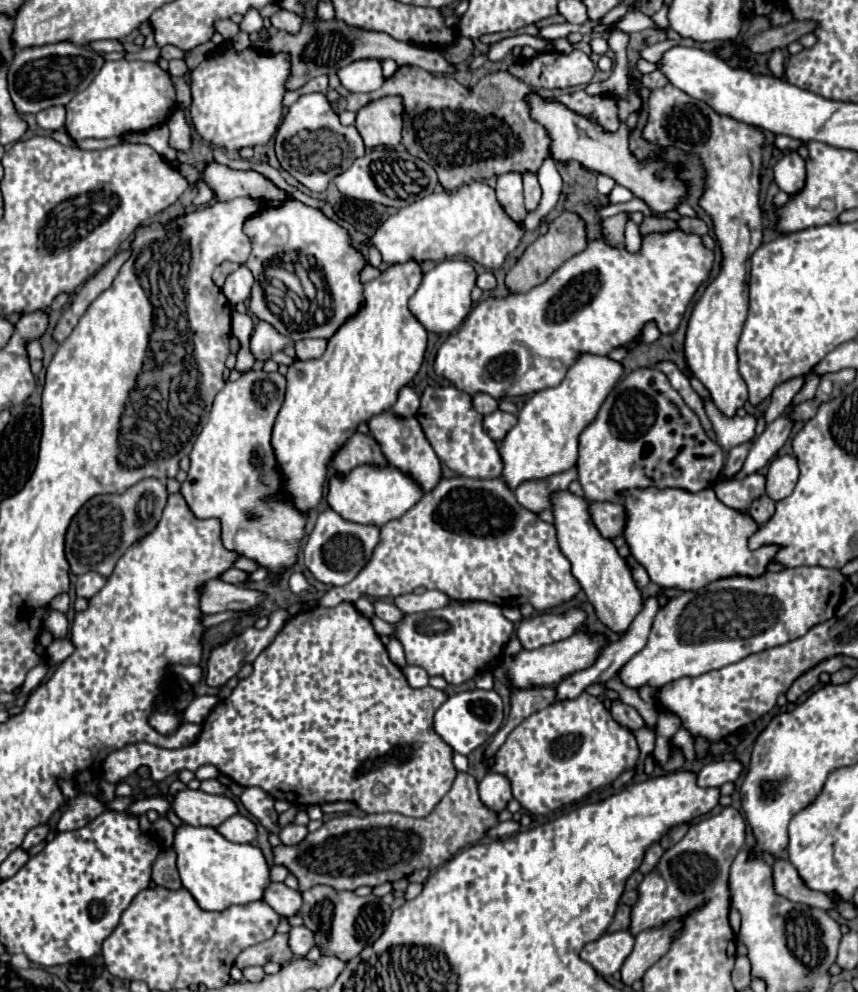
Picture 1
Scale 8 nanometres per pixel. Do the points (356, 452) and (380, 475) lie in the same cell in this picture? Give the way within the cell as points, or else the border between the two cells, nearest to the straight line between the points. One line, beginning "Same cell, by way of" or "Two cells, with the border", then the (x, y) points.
Two cells, with the border (332, 472), (347, 474), (356, 466), (361, 466), (362, 464), (375, 464), (379, 466), (384, 465), (387, 461)

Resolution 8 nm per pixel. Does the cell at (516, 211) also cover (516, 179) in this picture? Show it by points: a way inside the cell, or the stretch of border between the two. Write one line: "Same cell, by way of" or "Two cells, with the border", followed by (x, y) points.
Same cell, by way of (511, 195)

